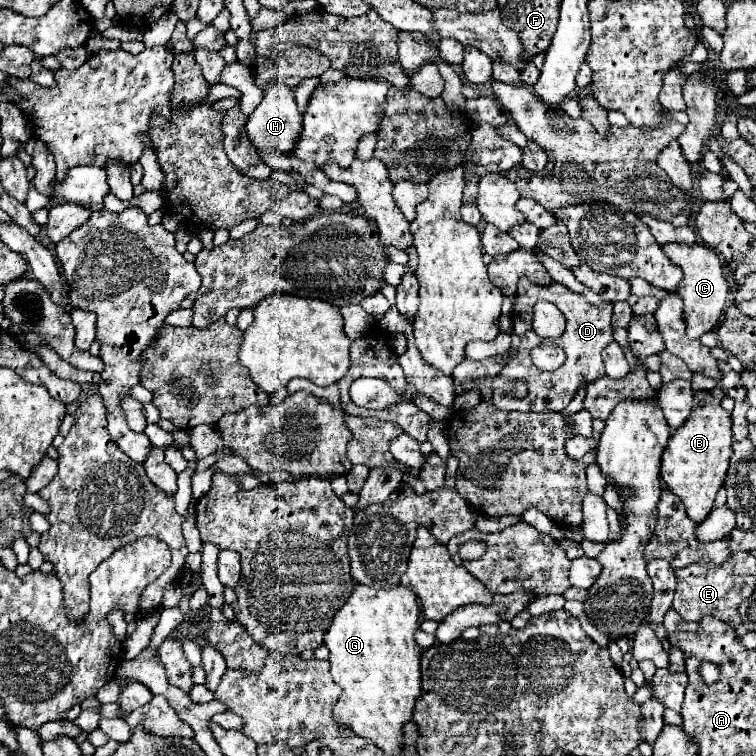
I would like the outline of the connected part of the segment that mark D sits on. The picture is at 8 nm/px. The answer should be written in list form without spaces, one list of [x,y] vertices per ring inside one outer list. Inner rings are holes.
[[[520,278],[516,302],[514,302],[514,310],[512,310],[512,324],[514,324],[514,332],[520,336],[520,348],[518,348],[518,354],[494,378],[494,384],[492,384],[494,406],[498,406],[500,410],[520,410],[520,412],[548,412],[548,410],[560,412],[560,410],[564,410],[580,386],[604,376],[604,364],[602,364],[600,352],[604,346],[608,346],[608,342],[614,340],[610,318],[612,318],[610,304],[596,308],[596,306],[588,304],[580,294],[570,292],[562,284],[554,282],[550,286],[536,286],[528,278]],[[536,300],[548,300],[548,302],[556,304],[556,308],[560,308],[560,312],[566,318],[566,332],[560,338],[550,340],[550,344],[562,346],[566,350],[566,362],[556,372],[540,372],[530,360],[530,350],[534,346],[540,346],[542,342],[546,342],[540,336],[536,336],[532,330],[532,312],[534,312]],[[514,382],[524,382],[528,386],[528,394],[524,398],[512,396]]]

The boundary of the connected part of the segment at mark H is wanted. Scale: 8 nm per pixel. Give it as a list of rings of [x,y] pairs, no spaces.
[[[274,84],[264,90],[264,100],[260,106],[250,114],[248,124],[246,124],[248,136],[256,150],[260,154],[276,154],[276,156],[290,156],[296,146],[296,136],[300,136],[302,130],[302,116],[296,108],[294,94],[288,86],[284,84]]]

